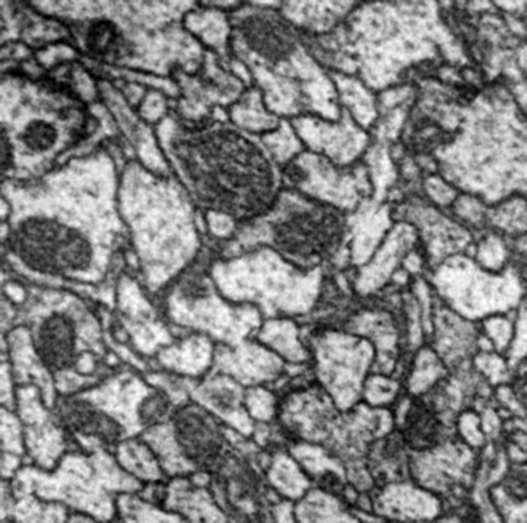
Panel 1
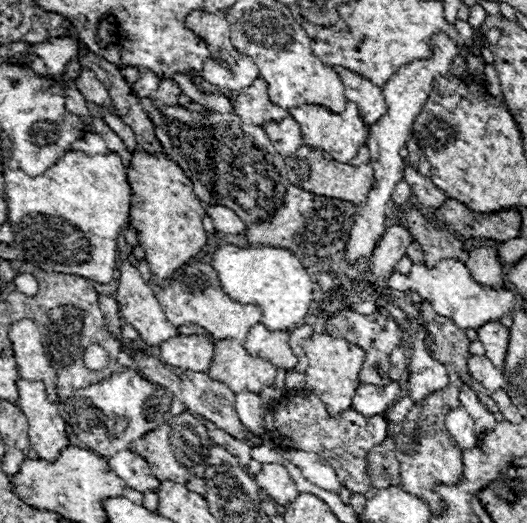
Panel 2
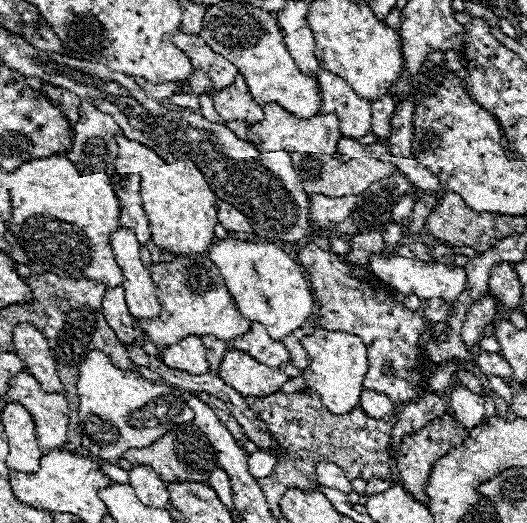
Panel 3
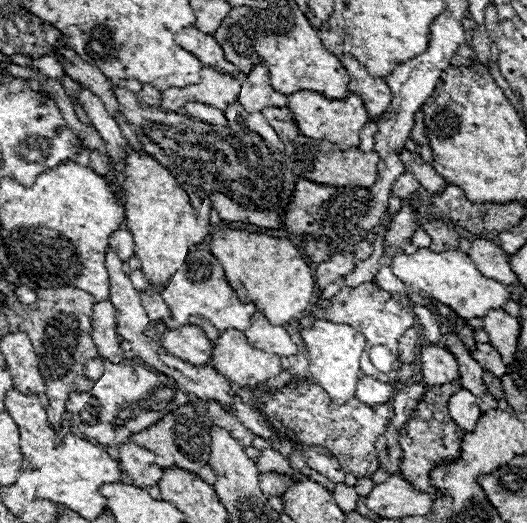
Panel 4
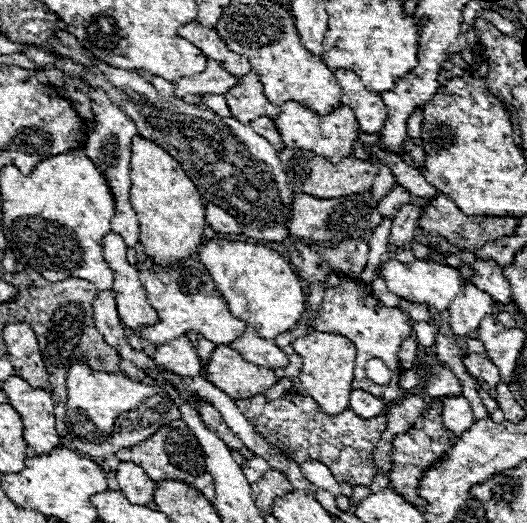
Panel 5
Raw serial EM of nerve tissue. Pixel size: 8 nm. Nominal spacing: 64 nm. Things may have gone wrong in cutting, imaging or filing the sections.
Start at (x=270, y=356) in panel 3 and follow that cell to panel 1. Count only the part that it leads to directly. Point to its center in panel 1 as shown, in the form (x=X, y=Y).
(x=281, y=336)

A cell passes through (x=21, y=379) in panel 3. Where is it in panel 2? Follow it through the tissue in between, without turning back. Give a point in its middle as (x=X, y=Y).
(x=47, y=430)

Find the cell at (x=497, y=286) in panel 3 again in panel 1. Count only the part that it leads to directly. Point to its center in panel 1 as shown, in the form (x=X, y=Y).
(x=493, y=253)

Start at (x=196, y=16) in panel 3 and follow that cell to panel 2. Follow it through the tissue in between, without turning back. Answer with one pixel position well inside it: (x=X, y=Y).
(x=217, y=0)

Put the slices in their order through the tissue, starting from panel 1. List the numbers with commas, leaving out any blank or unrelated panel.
1, 2, 4, 5, 3

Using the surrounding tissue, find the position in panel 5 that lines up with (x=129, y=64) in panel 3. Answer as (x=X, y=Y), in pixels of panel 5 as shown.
(x=142, y=62)

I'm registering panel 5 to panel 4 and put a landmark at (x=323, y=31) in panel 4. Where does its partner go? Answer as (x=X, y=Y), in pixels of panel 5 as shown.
(x=318, y=43)

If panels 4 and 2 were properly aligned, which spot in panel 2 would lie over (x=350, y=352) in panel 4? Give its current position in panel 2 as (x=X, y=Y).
(x=345, y=364)

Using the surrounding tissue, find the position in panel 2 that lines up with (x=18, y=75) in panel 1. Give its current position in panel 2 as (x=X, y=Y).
(x=25, y=69)

